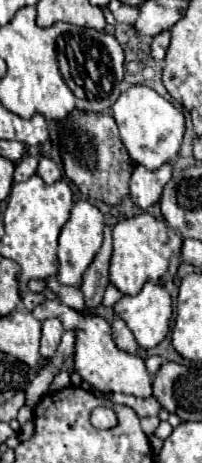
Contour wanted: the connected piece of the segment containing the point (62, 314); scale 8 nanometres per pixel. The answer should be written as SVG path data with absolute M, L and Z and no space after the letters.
M46 299L42 305L36 305L32 309L32 315L38 321L44 321L48 317L58 317L64 325L66 331L76 333L76 345L74 345L74 365L76 371L80 373L82 381L92 385L94 389L100 391L110 391L110 393L126 393L126 395L136 395L136 397L150 397L152 395L152 379L148 381L148 371L144 367L144 361L136 355L124 355L110 333L110 323L94 313L88 311L76 311L66 307L60 299Z

